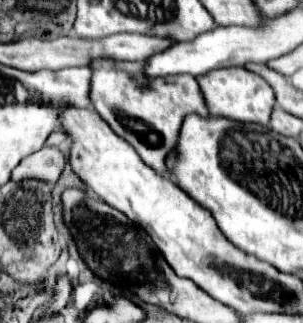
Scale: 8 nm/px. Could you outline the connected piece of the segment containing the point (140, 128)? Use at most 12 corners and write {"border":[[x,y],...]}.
{"border":[[143,62],[91,64],[97,114],[159,174],[185,116],[207,118],[193,76],[141,86]]}

